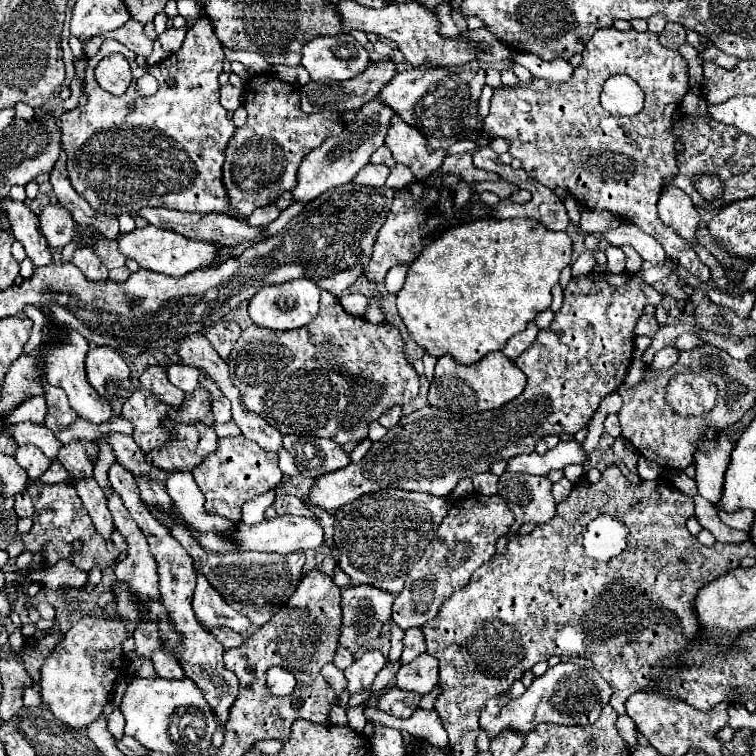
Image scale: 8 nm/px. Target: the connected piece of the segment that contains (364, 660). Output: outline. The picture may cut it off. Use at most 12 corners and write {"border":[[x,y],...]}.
{"border":[[377,649],[343,671],[349,695],[369,689],[387,659]]}

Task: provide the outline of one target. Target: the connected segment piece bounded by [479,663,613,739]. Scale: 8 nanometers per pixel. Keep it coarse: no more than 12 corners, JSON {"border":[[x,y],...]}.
{"border":[[549,667],[519,699],[487,699],[479,725],[527,735],[589,725],[613,689],[597,669]]}

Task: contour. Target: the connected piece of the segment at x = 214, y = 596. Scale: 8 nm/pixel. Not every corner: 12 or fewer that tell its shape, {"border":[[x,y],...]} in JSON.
{"border":[[197,575],[193,607],[197,621],[213,631],[247,633],[251,623]]}

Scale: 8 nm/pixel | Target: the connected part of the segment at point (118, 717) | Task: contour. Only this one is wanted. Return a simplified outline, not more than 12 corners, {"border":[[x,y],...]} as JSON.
{"border":[[109,715],[109,731],[115,739],[123,737],[123,715]]}

